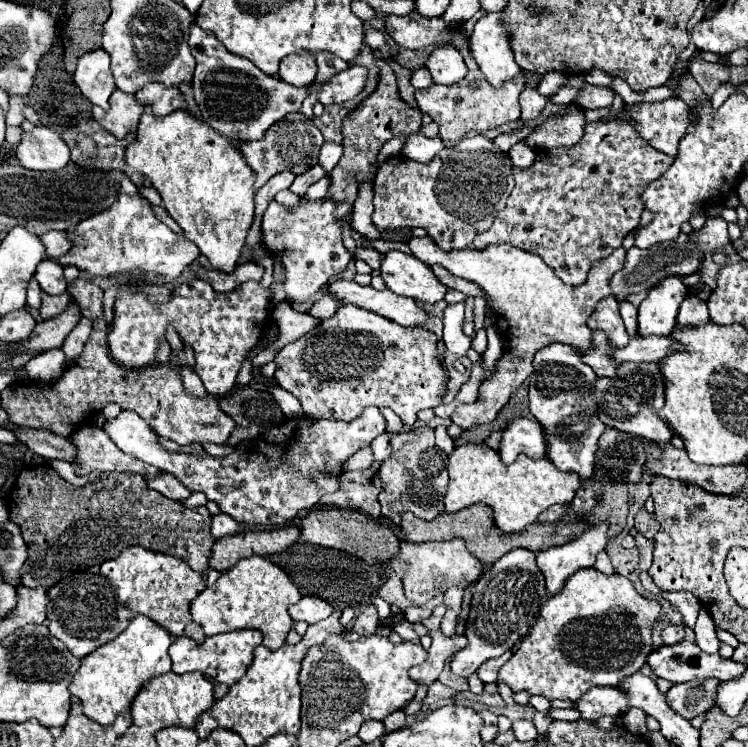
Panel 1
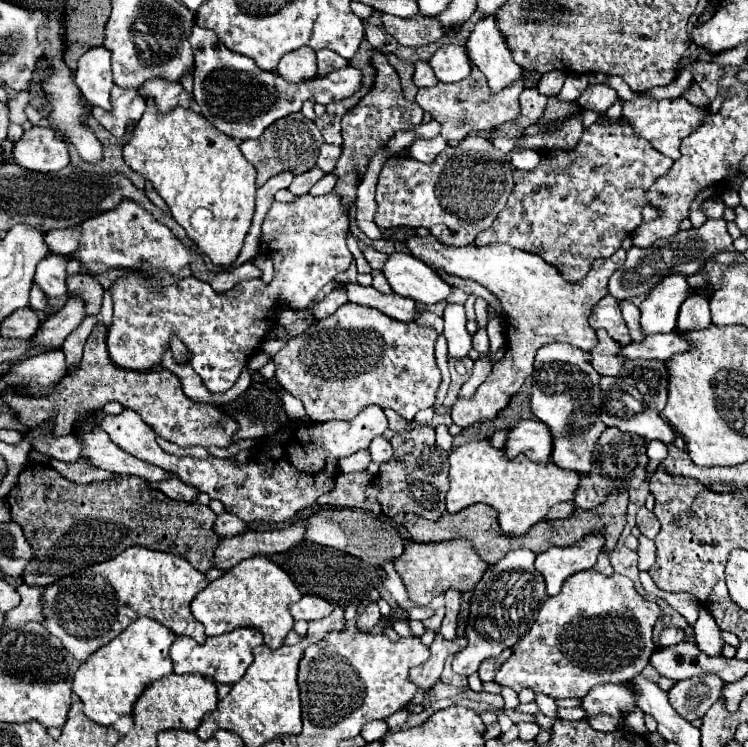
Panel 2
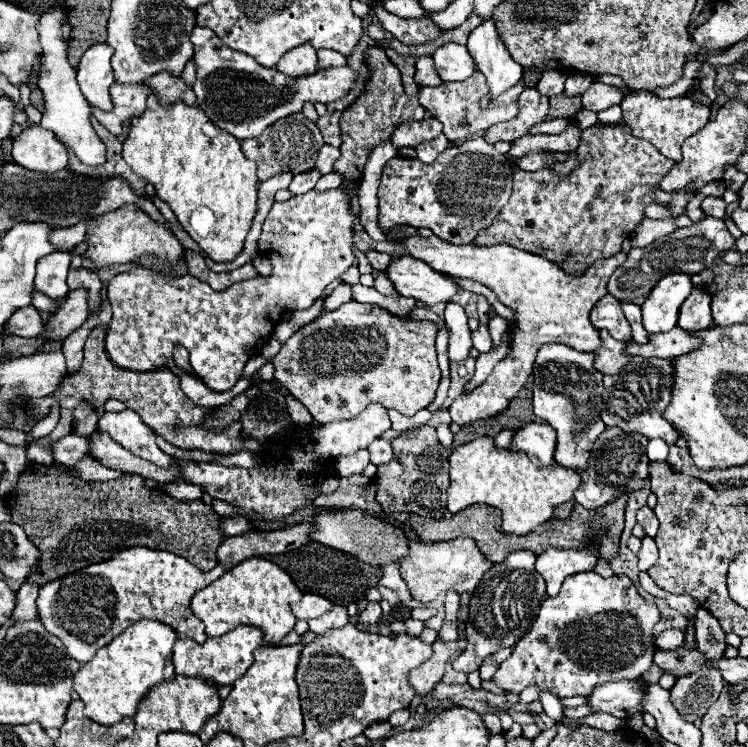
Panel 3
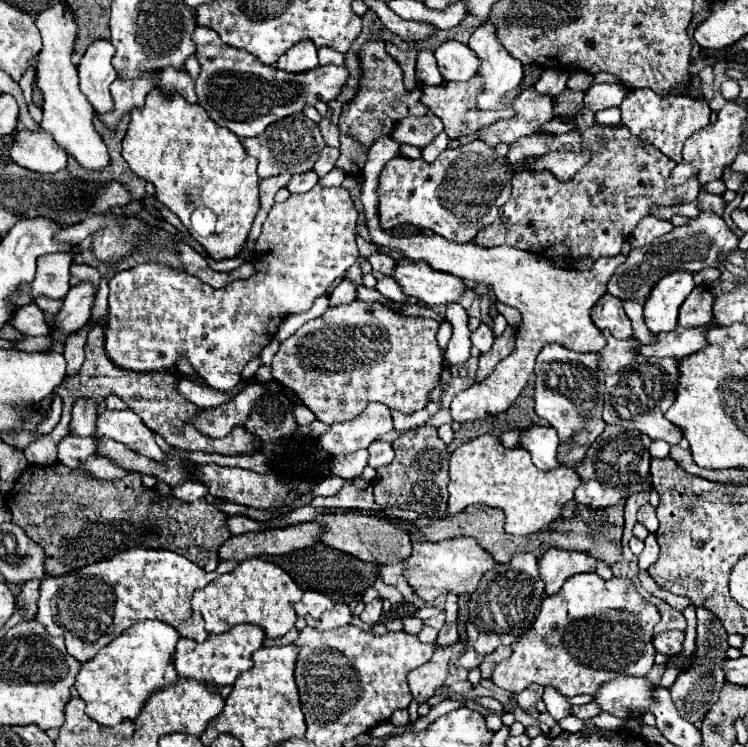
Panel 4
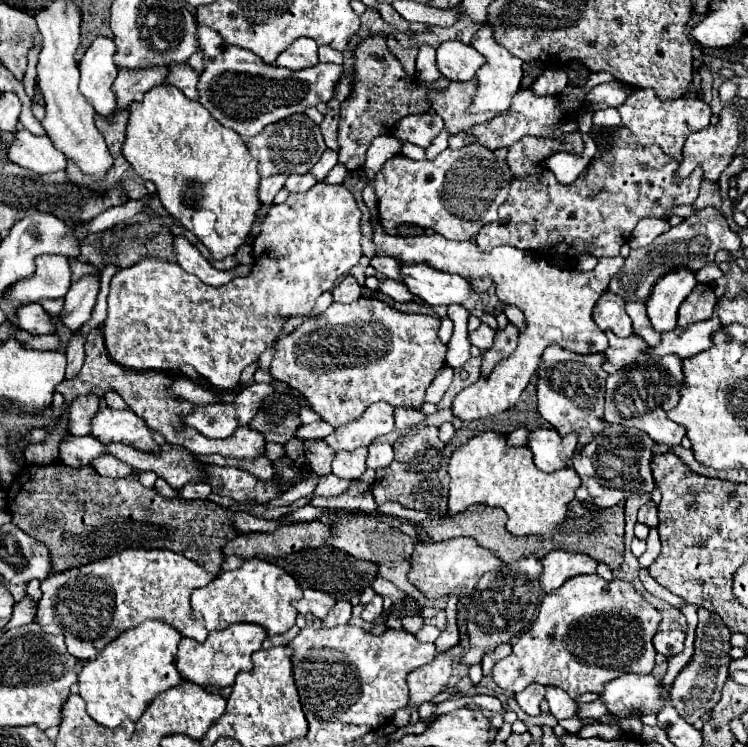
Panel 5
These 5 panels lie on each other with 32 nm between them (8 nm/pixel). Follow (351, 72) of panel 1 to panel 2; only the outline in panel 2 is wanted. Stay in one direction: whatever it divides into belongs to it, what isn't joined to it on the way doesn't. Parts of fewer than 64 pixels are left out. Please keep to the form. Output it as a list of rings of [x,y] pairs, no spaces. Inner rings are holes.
[[[200,26],[192,28],[192,36],[188,38],[192,44],[196,68],[194,68],[194,100],[200,106],[200,114],[220,132],[232,138],[248,140],[248,138],[260,138],[262,132],[274,124],[276,120],[300,112],[304,100],[314,98],[320,104],[340,102],[344,98],[350,98],[360,90],[362,84],[362,70],[348,66],[342,70],[336,70],[324,78],[306,80],[302,84],[286,82],[276,72],[262,72],[254,60],[236,54],[228,50],[214,32],[204,30]]]

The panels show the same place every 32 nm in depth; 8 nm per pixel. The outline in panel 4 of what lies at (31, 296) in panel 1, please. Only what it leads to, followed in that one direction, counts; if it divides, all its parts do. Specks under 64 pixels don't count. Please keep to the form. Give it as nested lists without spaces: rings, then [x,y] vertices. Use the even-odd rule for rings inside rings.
[[[38,296],[38,298],[34,300],[34,304],[38,304],[38,308],[40,308],[42,312],[54,316],[54,314],[60,310],[62,300],[52,300],[52,298],[46,298],[46,296]]]

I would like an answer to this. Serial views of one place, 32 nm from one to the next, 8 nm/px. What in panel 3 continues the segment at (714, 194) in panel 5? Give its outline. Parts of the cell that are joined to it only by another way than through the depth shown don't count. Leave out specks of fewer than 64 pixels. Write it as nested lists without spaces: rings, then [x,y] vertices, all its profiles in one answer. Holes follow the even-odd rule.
[[[706,197],[701,203],[701,209],[705,214],[716,218],[723,218],[727,204],[722,197]]]

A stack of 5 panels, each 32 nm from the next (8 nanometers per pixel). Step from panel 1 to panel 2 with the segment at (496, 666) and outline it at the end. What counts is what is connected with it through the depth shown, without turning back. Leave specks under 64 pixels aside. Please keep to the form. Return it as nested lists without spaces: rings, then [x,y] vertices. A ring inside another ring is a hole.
[[[504,650],[498,658],[488,658],[488,660],[484,660],[482,664],[480,664],[480,668],[478,668],[478,674],[480,674],[480,680],[482,682],[492,682],[494,680],[494,676],[496,676],[496,672],[498,672],[498,668],[510,658],[510,650]]]

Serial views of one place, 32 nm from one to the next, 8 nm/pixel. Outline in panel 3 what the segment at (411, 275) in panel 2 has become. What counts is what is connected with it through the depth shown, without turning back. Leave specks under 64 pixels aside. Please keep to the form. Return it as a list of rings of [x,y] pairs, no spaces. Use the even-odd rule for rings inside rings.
[[[408,254],[392,258],[386,268],[386,276],[400,296],[410,296],[426,306],[450,302],[458,290],[456,282],[452,282],[450,276],[432,270],[428,264]]]

